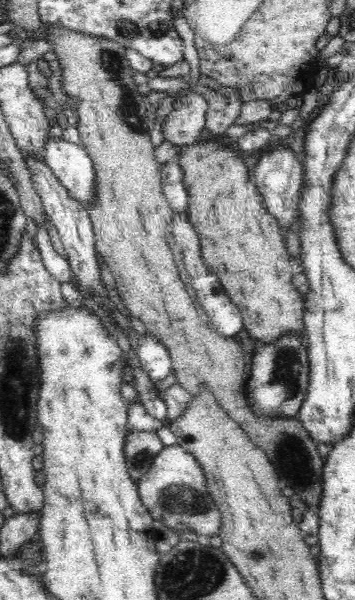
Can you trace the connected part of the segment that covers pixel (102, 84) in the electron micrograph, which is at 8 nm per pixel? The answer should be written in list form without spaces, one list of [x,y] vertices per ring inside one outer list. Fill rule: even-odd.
[[[44,25],[40,31],[42,36],[45,36],[47,42],[51,42],[53,45],[52,51],[55,52],[57,56],[57,62],[59,62],[61,67],[61,88],[65,95],[68,96],[78,96],[78,101],[76,102],[76,113],[77,113],[77,130],[81,135],[81,142],[83,143],[82,148],[88,152],[88,155],[92,158],[95,171],[95,196],[93,197],[92,205],[88,208],[88,213],[93,225],[93,230],[95,233],[95,244],[97,252],[99,252],[103,258],[103,261],[107,263],[110,268],[112,275],[114,276],[114,281],[116,284],[116,289],[118,294],[123,301],[123,304],[129,310],[132,316],[135,316],[143,322],[147,332],[155,336],[162,344],[167,348],[171,360],[173,360],[173,370],[175,370],[175,376],[177,376],[177,383],[179,383],[187,393],[190,393],[193,398],[199,396],[199,392],[202,389],[207,389],[209,392],[215,396],[218,404],[224,409],[226,414],[236,423],[239,427],[249,435],[251,441],[253,441],[264,453],[267,458],[273,462],[275,471],[277,472],[278,478],[282,482],[285,480],[287,482],[286,487],[291,487],[293,492],[297,493],[301,498],[305,494],[305,504],[304,506],[318,506],[321,497],[323,496],[323,480],[321,480],[321,472],[324,470],[325,461],[319,455],[316,443],[308,434],[308,432],[303,429],[301,420],[295,417],[261,417],[259,414],[253,414],[251,408],[247,406],[247,390],[246,384],[249,376],[245,372],[245,360],[243,360],[243,350],[242,346],[239,346],[239,342],[232,338],[226,338],[215,331],[212,324],[209,322],[207,313],[205,312],[203,305],[197,299],[195,289],[192,288],[190,275],[186,272],[186,266],[184,265],[184,254],[181,252],[179,246],[177,246],[173,233],[172,224],[174,222],[174,210],[169,206],[167,199],[165,198],[165,193],[162,189],[162,178],[160,175],[160,164],[155,159],[153,155],[154,146],[151,143],[151,130],[152,121],[149,120],[148,113],[151,112],[149,101],[147,101],[146,96],[137,91],[137,83],[133,79],[134,68],[129,65],[129,61],[125,59],[125,47],[121,44],[116,43],[114,40],[105,38],[105,36],[93,36],[85,35],[83,32],[72,31],[61,27],[59,25]]]

